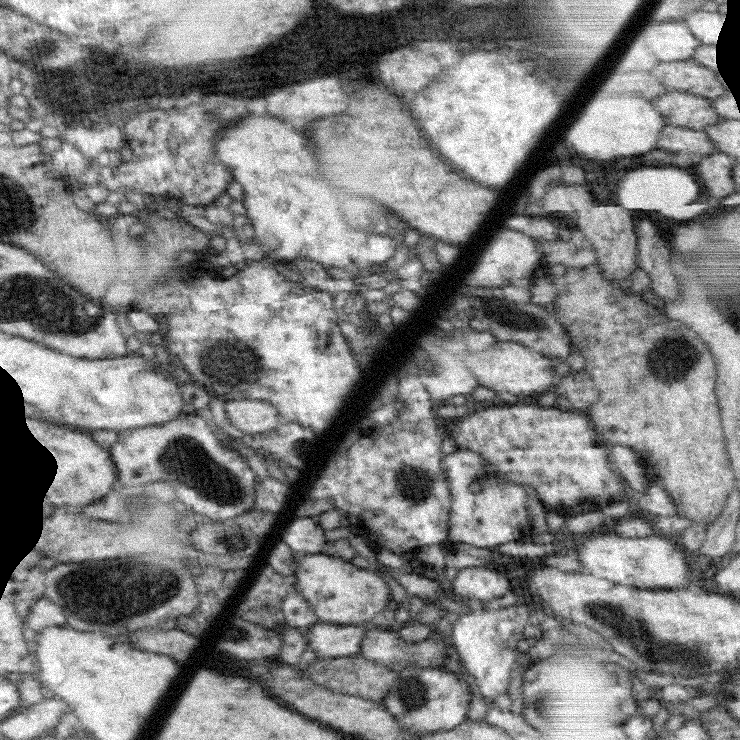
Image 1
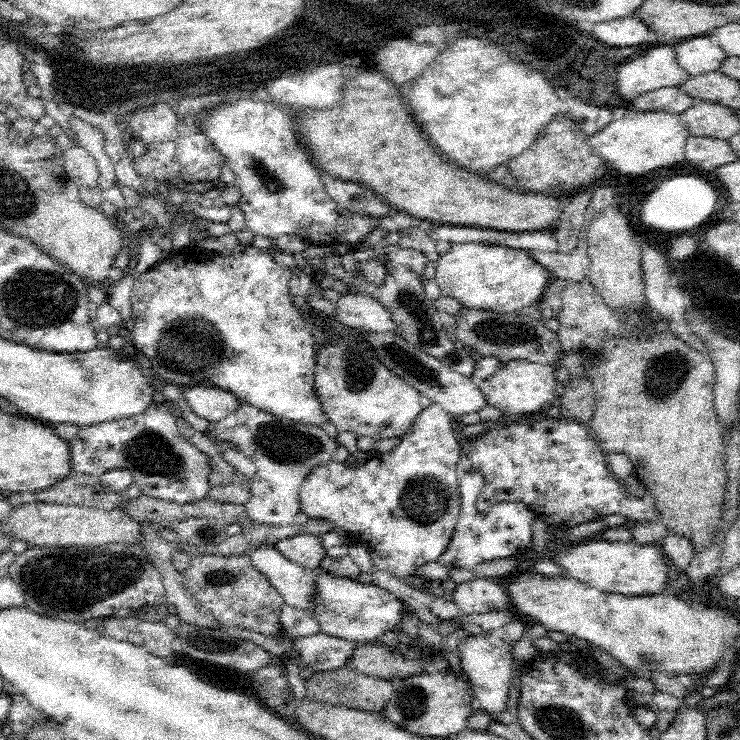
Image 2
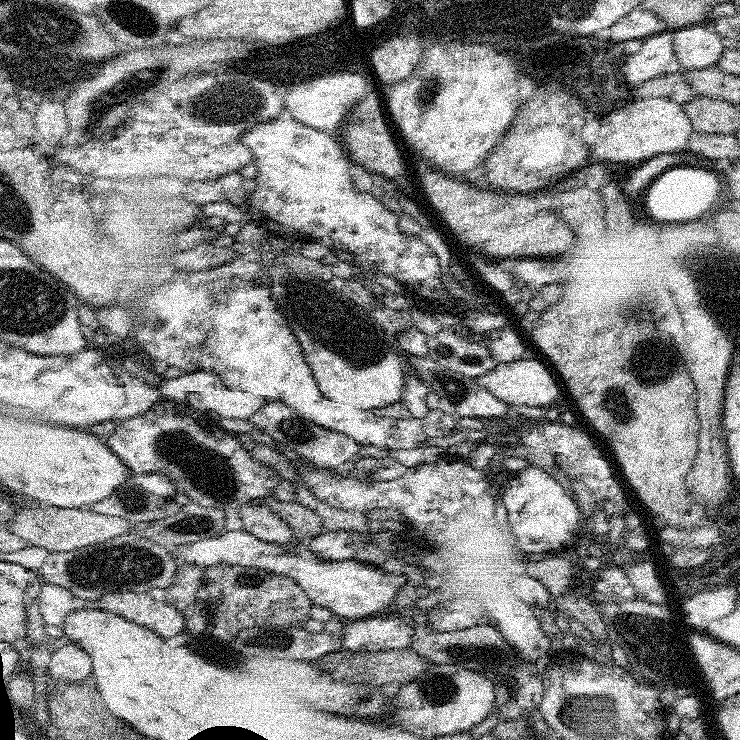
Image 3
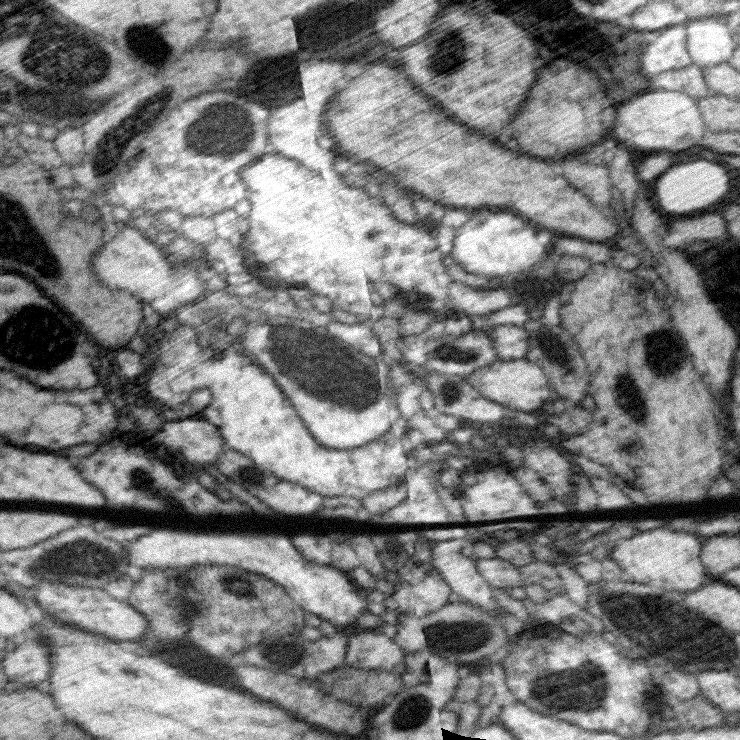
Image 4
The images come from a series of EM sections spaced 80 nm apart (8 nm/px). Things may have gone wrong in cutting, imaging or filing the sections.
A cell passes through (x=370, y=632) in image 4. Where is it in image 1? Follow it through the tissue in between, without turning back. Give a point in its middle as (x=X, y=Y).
(x=326, y=641)

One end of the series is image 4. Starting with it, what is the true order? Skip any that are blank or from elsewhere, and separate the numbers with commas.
4, 3, 1, 2

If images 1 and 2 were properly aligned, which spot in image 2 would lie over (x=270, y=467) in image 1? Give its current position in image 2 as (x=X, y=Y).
(x=232, y=453)

